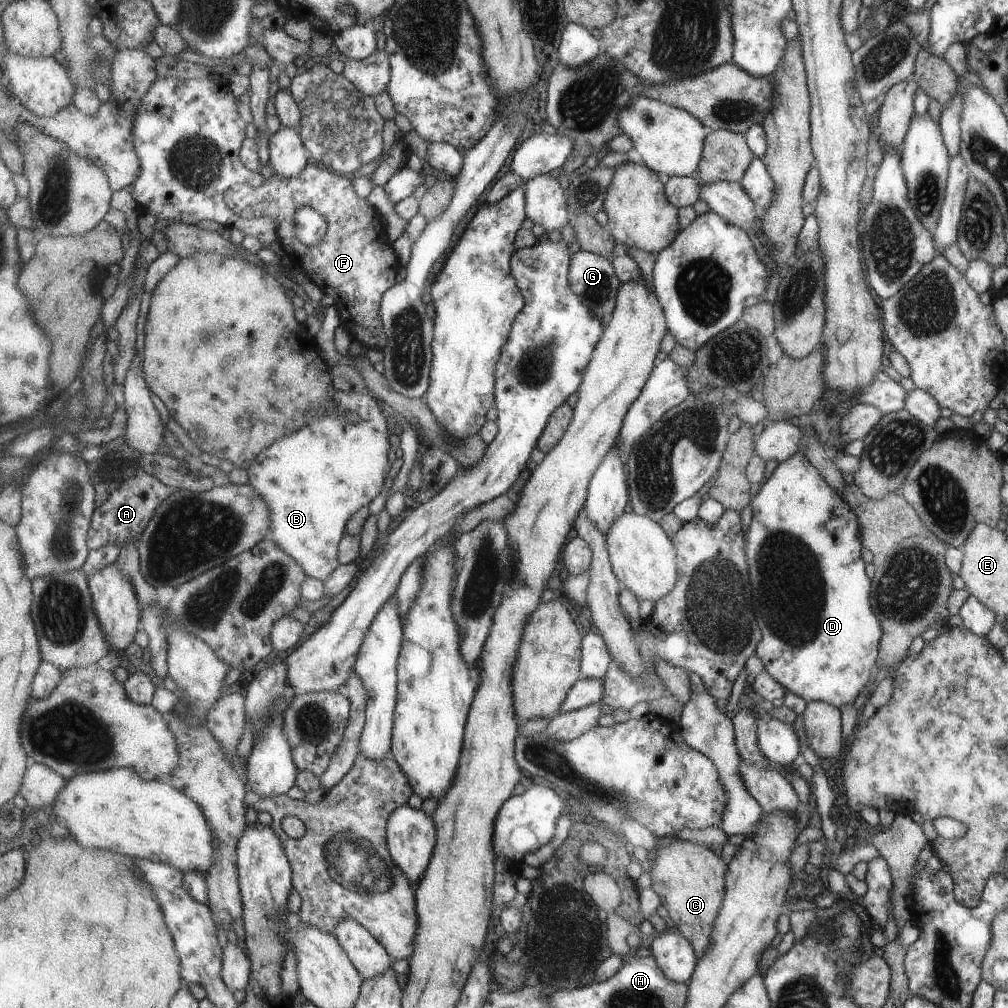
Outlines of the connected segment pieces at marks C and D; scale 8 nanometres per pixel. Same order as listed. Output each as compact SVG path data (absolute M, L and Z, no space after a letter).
M681 839L666 840L651 855L654 865L649 871L651 886L663 899L663 906L683 936L692 941L700 959L709 948L714 922L726 897L726 876L729 863L710 847Z
M801 450L788 459L781 461L772 471L769 477L760 487L758 493L752 499L753 520L746 534L746 551L750 566L750 577L752 582L752 596L755 602L757 620L764 638L758 644L756 655L763 662L764 669L778 682L785 690L803 698L806 703L821 701L835 708L840 709L843 705L849 705L857 698L865 682L871 678L871 668L877 658L877 640L881 636L880 621L873 616L873 609L869 595L872 582L865 576L865 566L861 560L861 542L859 542L859 522L856 514L852 511L842 496L839 496L815 470L815 467L807 460Z

